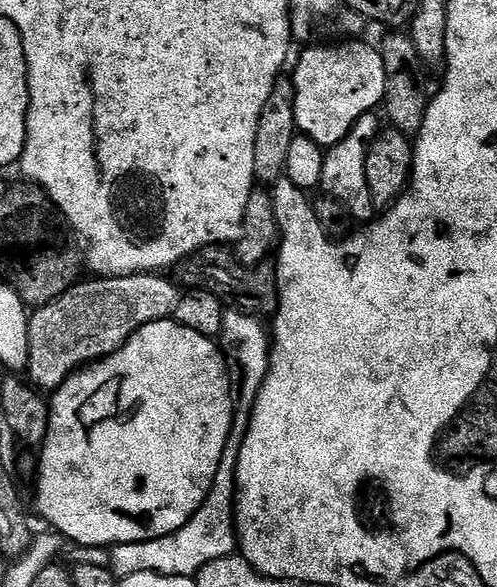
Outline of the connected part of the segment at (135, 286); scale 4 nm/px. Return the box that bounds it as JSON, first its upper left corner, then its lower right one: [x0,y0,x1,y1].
[27,274,182,390]

